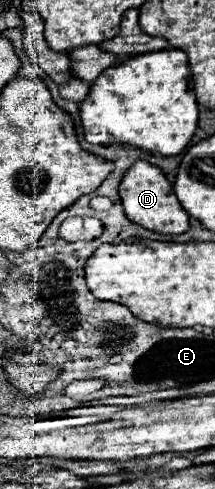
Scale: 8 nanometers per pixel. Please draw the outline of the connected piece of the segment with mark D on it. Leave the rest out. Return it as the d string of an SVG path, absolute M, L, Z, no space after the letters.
M135 161L125 173L119 183L119 197L125 209L125 215L129 221L165 235L179 235L189 229L189 215L177 201L171 183L163 175L163 171L157 165L151 165L149 161Z

